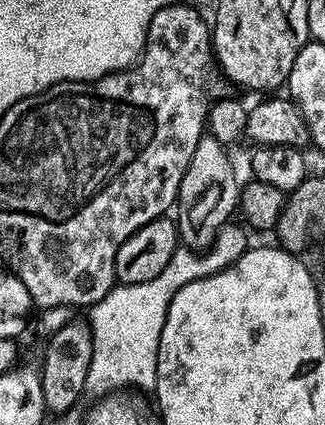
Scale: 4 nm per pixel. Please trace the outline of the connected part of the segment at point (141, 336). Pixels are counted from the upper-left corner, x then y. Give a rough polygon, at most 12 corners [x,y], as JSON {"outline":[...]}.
{"outline":[[228,221],[202,253],[176,247],[153,281],[90,308],[88,384],[154,388],[159,338],[182,287],[248,250]]}

